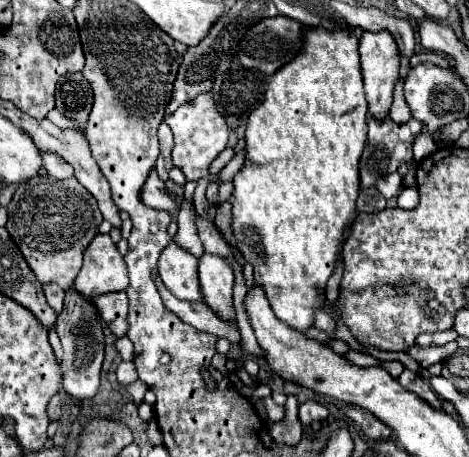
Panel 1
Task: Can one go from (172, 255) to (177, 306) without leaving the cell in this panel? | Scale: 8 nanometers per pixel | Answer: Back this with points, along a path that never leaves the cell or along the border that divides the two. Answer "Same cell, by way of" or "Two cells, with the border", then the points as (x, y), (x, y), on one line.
Two cells, with the border (158, 272), (165, 287), (177, 299), (189, 301), (189, 303), (203, 301)

